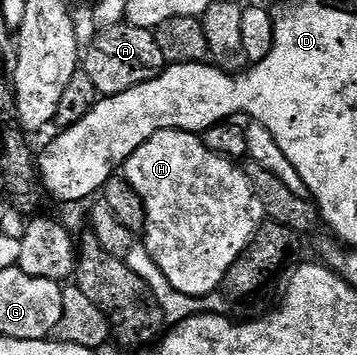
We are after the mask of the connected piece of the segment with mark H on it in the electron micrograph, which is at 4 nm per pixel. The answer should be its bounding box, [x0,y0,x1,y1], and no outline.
[124,131,253,297]

